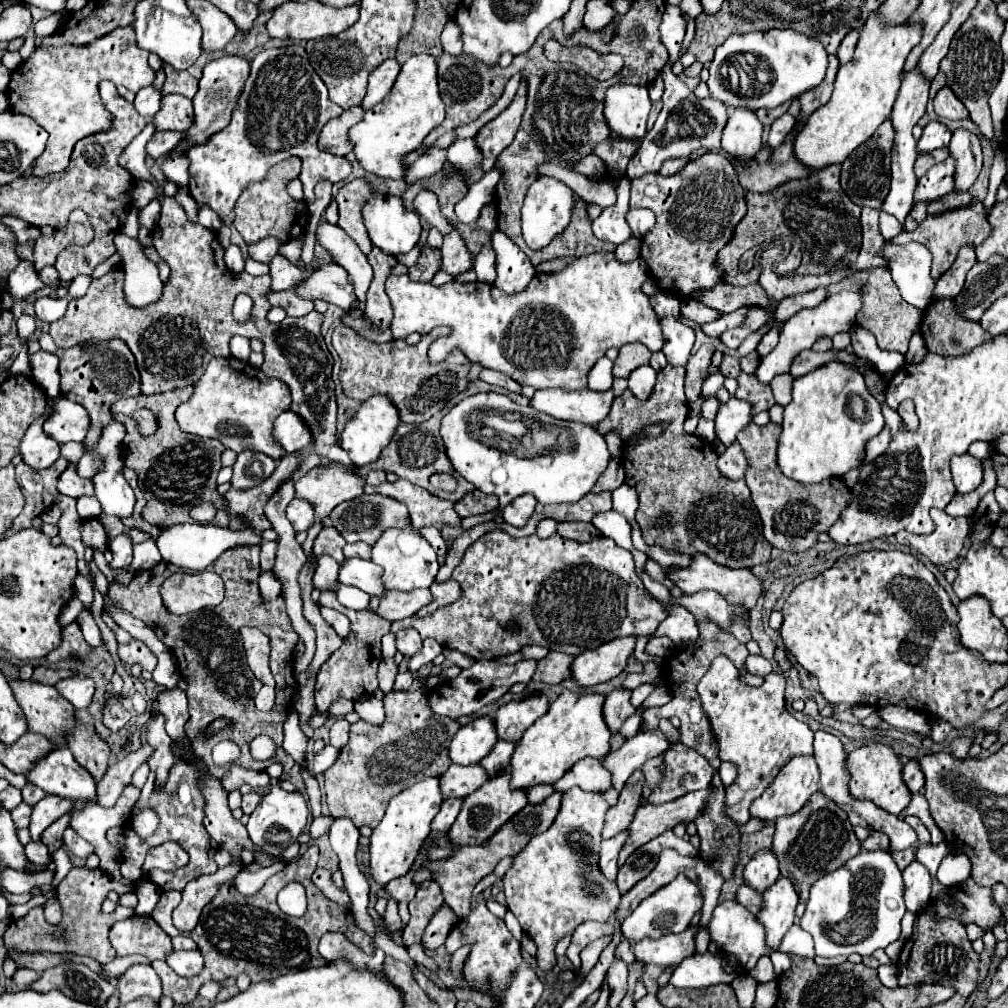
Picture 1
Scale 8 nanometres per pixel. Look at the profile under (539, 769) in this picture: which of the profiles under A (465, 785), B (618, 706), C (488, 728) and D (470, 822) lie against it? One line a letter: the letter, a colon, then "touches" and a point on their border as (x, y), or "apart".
A: apart
B: touches (604, 718)
C: apart
D: touches (511, 785)

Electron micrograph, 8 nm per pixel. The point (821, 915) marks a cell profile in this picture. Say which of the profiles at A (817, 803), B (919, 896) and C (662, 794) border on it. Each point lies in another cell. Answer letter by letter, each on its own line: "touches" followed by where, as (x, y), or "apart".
A: touches (830, 872)
B: touches (903, 891)
C: apart

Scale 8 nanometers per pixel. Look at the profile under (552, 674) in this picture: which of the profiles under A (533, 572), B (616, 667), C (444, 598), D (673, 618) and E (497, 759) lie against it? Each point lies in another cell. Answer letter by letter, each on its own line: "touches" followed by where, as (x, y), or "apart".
A: touches (562, 652)
B: touches (571, 666)
C: apart
D: apart
E: apart

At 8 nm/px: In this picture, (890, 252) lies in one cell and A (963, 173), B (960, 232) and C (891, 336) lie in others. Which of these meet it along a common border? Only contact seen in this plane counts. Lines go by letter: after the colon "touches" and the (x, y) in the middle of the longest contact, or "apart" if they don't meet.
A: apart
B: touches (924, 247)
C: touches (899, 291)

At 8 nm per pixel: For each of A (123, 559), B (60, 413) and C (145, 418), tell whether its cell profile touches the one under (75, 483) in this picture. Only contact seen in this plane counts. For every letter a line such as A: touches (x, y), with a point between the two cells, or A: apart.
A: apart
B: apart
C: apart

